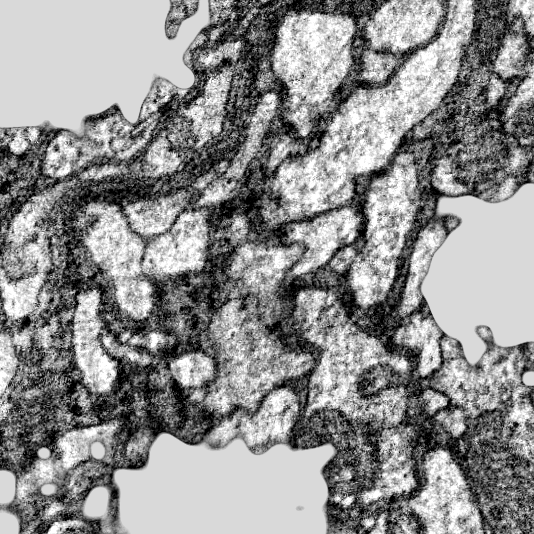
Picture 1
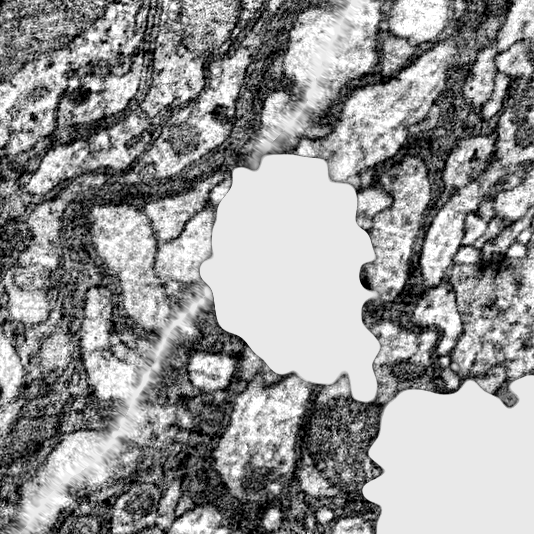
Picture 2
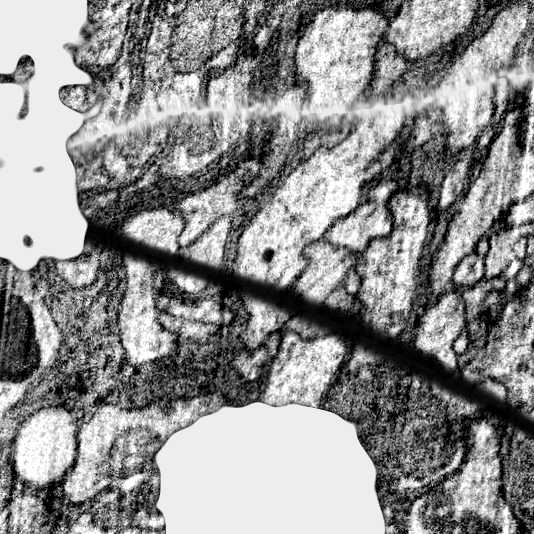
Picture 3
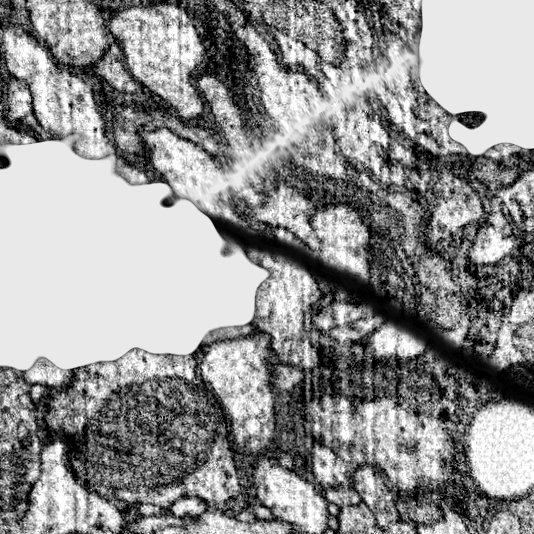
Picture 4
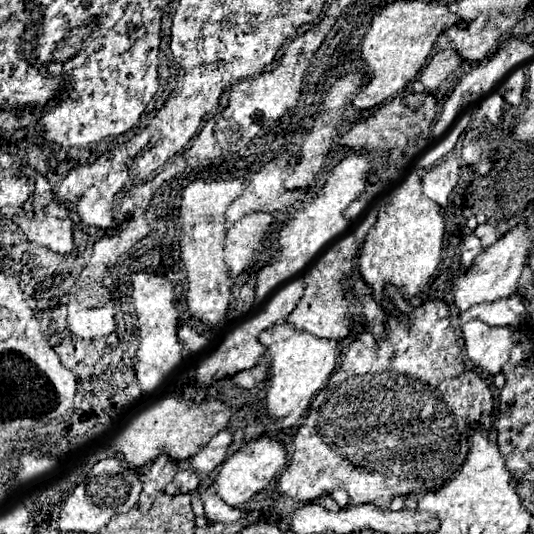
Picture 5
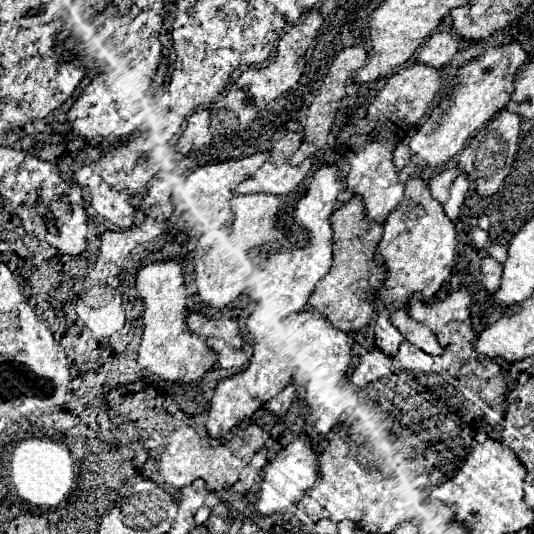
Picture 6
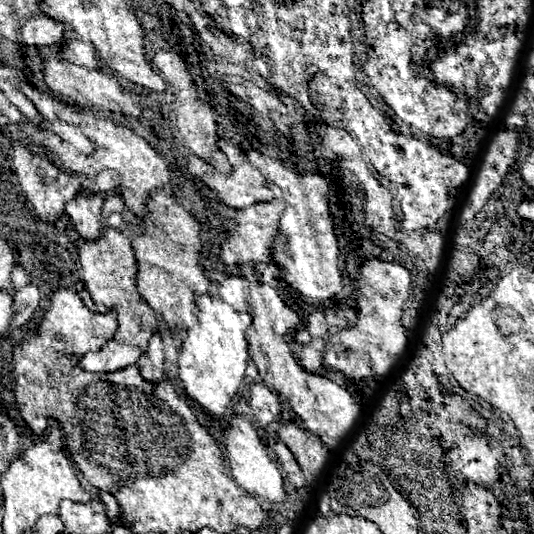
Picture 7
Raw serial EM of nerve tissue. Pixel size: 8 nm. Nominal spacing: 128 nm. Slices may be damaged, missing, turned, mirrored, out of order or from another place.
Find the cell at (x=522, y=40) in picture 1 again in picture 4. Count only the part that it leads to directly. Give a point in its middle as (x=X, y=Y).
(x=18, y=94)

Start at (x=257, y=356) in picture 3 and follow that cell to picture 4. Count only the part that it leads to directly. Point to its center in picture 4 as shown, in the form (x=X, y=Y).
(x=286, y=377)

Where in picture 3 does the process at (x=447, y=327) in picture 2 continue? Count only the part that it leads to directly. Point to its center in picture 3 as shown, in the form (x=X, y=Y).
(x=436, y=333)

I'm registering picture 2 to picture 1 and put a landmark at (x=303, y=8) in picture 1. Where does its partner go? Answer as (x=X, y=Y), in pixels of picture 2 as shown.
(x=298, y=16)

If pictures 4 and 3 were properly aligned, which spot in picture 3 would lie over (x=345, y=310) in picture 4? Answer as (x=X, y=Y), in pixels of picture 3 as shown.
(x=214, y=306)

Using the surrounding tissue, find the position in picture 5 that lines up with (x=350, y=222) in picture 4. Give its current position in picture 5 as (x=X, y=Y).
(x=175, y=206)

